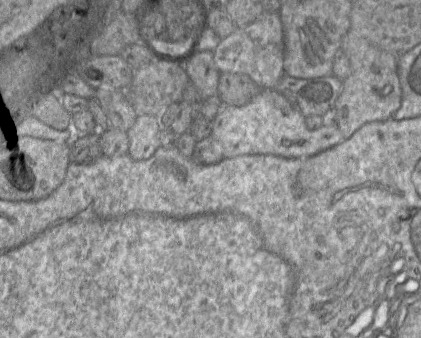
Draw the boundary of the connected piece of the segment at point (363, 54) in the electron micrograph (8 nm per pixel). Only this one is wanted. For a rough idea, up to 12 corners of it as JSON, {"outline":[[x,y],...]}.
{"outline":[[350,30],[334,108],[347,139],[401,106],[398,55]]}

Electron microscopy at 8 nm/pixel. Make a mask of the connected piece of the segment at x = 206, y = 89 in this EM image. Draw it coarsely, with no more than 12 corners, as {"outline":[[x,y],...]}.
{"outline":[[198,52],[184,68],[203,100],[218,95],[214,52]]}

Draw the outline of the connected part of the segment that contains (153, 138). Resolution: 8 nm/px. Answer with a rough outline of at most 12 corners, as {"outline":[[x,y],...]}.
{"outline":[[137,116],[128,155],[146,160],[160,147],[156,116]]}

